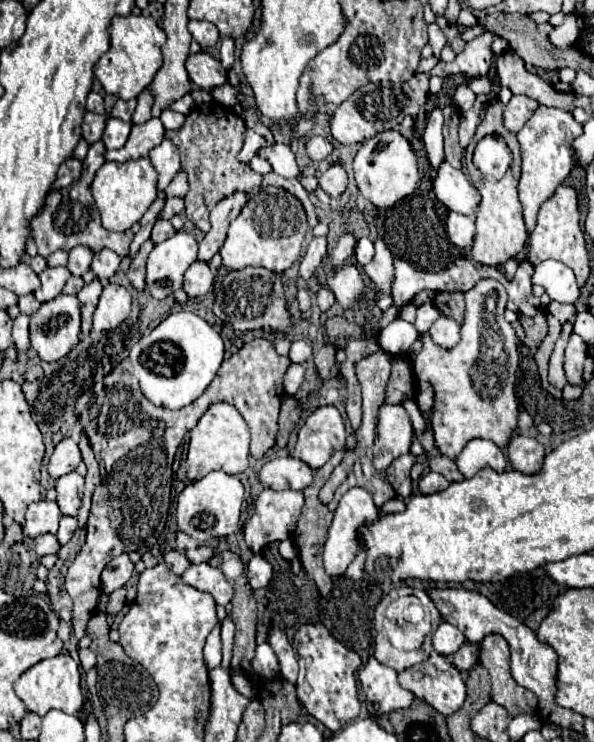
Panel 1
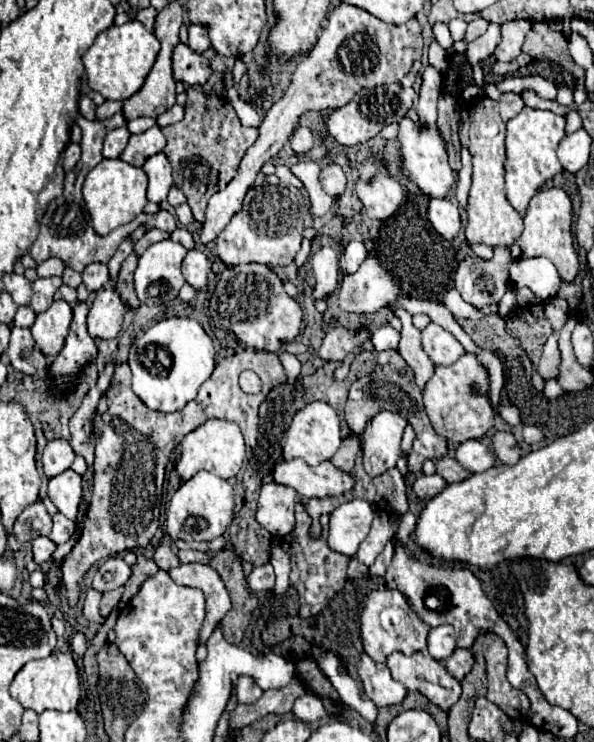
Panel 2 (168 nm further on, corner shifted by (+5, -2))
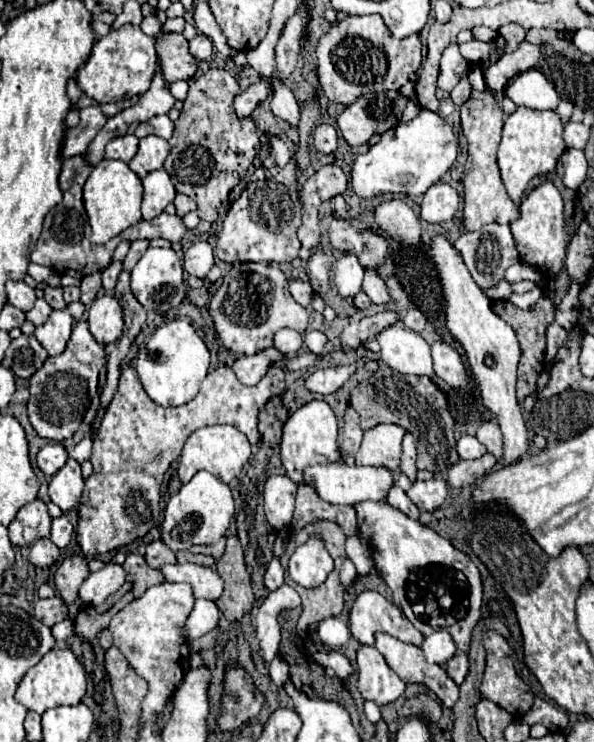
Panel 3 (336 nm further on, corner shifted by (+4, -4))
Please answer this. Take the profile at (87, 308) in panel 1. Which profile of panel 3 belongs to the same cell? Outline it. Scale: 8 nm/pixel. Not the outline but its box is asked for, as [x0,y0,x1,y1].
[27,319,105,441]

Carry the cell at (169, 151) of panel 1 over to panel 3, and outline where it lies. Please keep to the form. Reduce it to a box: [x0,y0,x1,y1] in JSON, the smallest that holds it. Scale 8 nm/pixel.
[141,169,177,219]

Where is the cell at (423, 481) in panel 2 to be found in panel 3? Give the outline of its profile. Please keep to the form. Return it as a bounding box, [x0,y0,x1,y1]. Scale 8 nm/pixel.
[407,477,447,511]

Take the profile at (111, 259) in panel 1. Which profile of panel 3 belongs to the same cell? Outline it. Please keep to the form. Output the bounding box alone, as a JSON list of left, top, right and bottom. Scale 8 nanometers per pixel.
[81,271,101,307]

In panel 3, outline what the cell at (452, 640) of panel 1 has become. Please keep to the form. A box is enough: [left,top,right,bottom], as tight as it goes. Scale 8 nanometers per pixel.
[421,629,457,665]

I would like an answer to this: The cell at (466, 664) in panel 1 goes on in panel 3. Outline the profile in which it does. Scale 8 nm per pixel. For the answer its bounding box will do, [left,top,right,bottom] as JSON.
[445,651,469,685]

